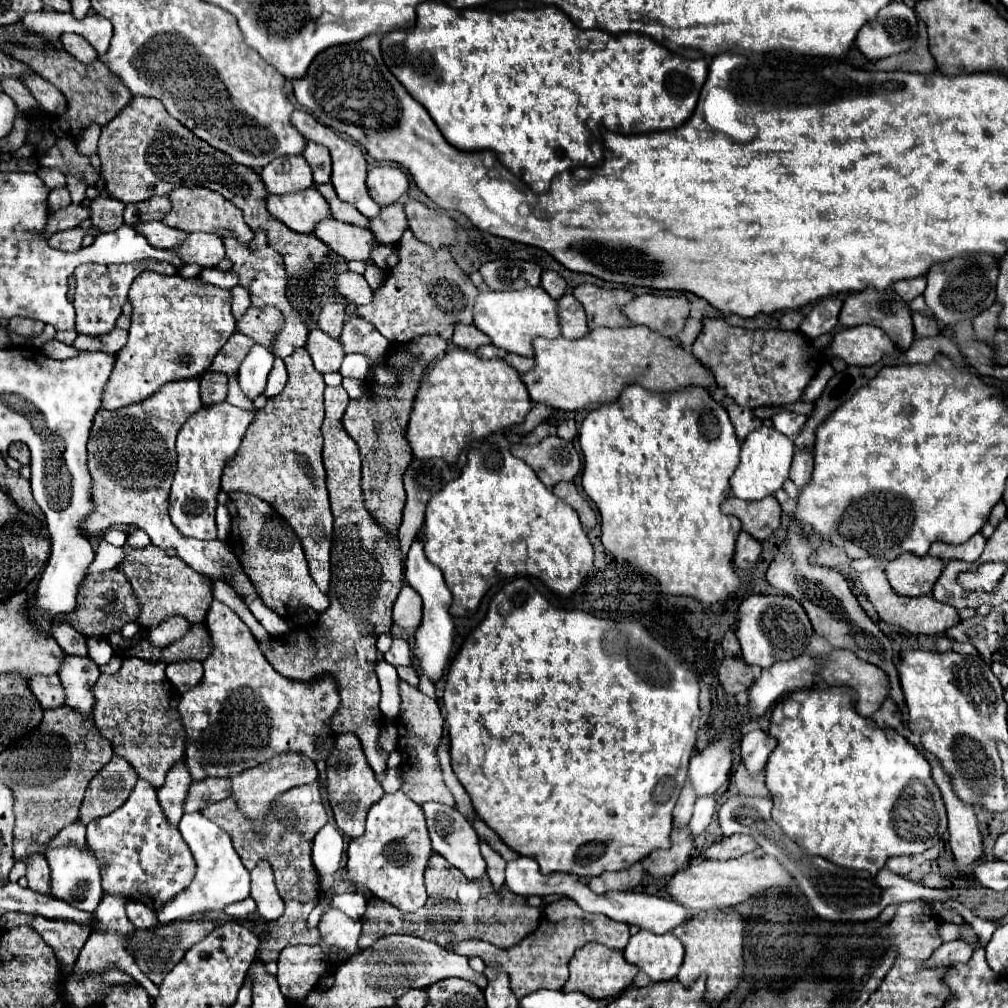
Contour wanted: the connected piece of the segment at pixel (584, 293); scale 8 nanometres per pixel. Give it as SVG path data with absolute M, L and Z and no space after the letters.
M580 284L572 290L572 294L584 306L586 322L590 330L600 328L600 326L616 328L616 326L630 324L620 312L620 308L634 298L628 290L620 290L620 288L606 290L594 284Z

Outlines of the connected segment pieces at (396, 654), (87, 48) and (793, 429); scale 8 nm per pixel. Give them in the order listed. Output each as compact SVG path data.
M394 636L392 646L388 652L384 652L384 660L390 662L392 666L410 666L412 658L410 658L410 646L404 638Z
M62 34L60 36L60 42L62 42L62 48L72 54L76 60L88 64L88 62L94 62L98 58L96 50L80 36L80 34Z
M780 410L778 414L772 416L772 424L778 432L786 434L786 436L796 436L802 428L802 424L806 422L804 414L796 414L792 410Z

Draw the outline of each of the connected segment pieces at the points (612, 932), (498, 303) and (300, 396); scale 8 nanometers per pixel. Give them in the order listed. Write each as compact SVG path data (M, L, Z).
M562 898L544 908L544 914L536 932L526 936L524 942L520 942L518 946L500 950L482 940L460 940L460 942L450 942L444 948L468 958L480 956L484 962L500 962L500 966L504 966L504 970L510 976L510 988L516 994L516 998L524 998L526 994L532 994L540 988L562 990L564 982L568 980L568 962L574 956L576 948L588 942L600 942L608 948L624 950L628 944L628 938L630 938L628 924L614 922L604 914L588 914L574 900Z
M542 286L538 288L522 288L512 292L496 292L496 290L480 290L474 304L474 326L482 330L494 346L518 354L532 356L532 340L536 336L556 338L560 336L556 300L550 298Z
M298 348L292 352L286 360L286 370L288 370L288 382L284 390L268 398L266 406L256 412L254 422L250 424L244 442L240 450L236 452L236 458L228 462L228 468L224 468L222 474L222 490L224 492L244 492L244 494L254 494L268 502L280 516L288 520L288 524L294 528L298 534L308 566L310 566L310 576L318 584L318 588L328 594L330 592L330 540L332 540L332 514L330 514L330 502L328 502L328 490L326 490L326 472L322 466L322 432L320 426L324 422L324 380L322 374L316 372L310 354L306 348Z

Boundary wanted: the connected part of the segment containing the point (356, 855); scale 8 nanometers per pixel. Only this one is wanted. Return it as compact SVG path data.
M402 790L394 794L384 794L370 810L366 816L366 834L360 838L350 840L348 844L348 880L352 884L362 884L366 886L376 898L390 902L402 912L416 912L418 908L424 906L426 902L426 890L424 890L424 870L428 866L428 858L432 856L432 846L430 846L430 834L426 826L426 816L420 804L412 802Z

